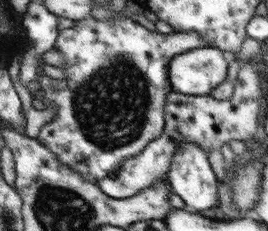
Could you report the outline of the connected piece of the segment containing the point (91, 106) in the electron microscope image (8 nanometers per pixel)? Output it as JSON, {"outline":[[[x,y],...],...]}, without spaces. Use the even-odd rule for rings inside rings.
{"outline":[[[91,17],[77,21],[74,27],[59,32],[54,46],[54,49],[60,50],[65,56],[66,61],[61,69],[65,74],[67,87],[55,89],[54,79],[45,75],[42,69],[38,71],[38,81],[41,90],[45,90],[45,99],[35,103],[39,107],[54,107],[57,114],[41,127],[35,139],[53,150],[57,159],[80,172],[86,180],[97,183],[107,177],[107,174],[119,169],[121,162],[129,156],[141,153],[149,142],[164,133],[165,105],[168,105],[167,97],[173,89],[168,79],[168,66],[179,54],[207,47],[215,48],[215,45],[195,31],[165,35],[151,31],[129,17],[111,17],[105,21]]]}

